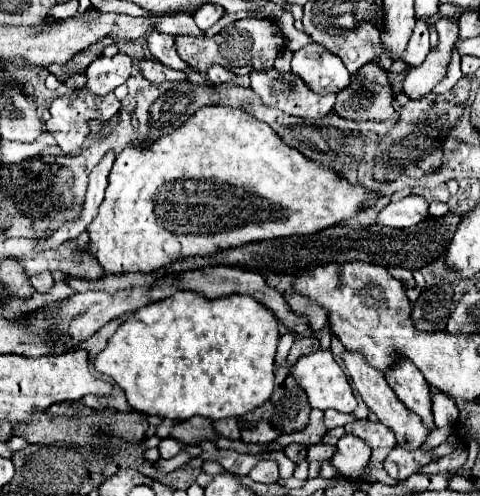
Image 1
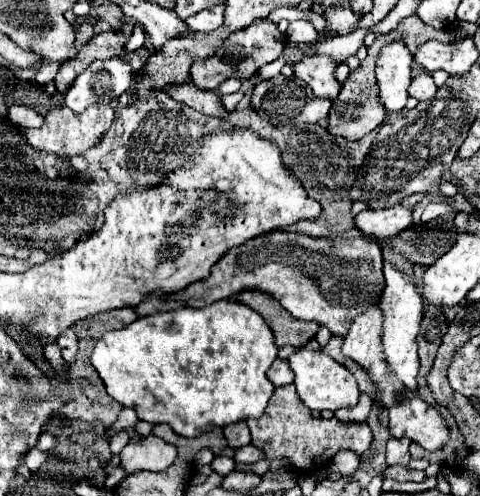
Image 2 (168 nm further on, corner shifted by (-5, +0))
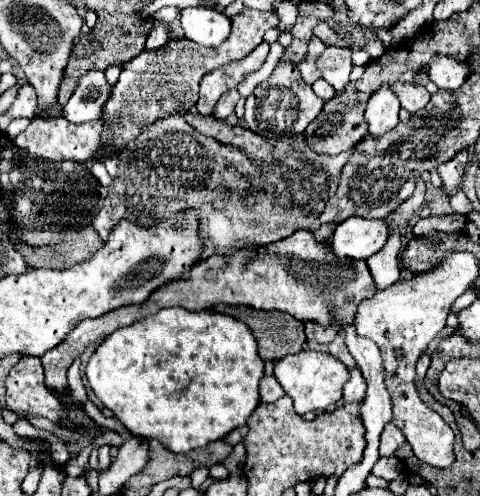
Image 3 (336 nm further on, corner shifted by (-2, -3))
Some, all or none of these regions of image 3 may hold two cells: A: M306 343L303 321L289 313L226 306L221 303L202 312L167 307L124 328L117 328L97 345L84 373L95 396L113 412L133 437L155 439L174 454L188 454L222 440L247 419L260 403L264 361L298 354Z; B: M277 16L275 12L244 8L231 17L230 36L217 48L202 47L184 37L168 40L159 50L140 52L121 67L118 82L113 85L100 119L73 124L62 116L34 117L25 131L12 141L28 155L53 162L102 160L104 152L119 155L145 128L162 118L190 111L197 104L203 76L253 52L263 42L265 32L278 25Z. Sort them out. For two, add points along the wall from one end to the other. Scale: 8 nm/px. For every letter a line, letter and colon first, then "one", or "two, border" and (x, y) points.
A: two, border (209, 310), (220, 313), (224, 312), (242, 321), (256, 341), (258, 355), (264, 360)
B: two, border (100, 118), (103, 128), (100, 135), (97, 157)

